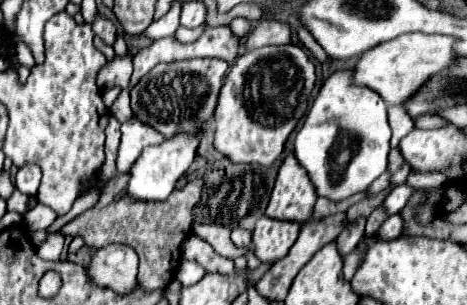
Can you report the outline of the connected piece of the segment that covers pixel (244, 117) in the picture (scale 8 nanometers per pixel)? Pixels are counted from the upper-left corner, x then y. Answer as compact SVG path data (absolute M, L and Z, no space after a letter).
M297 44L261 46L261 50L241 54L225 78L219 94L219 104L215 108L215 148L231 158L231 162L271 166L283 152L289 134L305 114L311 90L315 86L315 78L317 76L313 62Z

